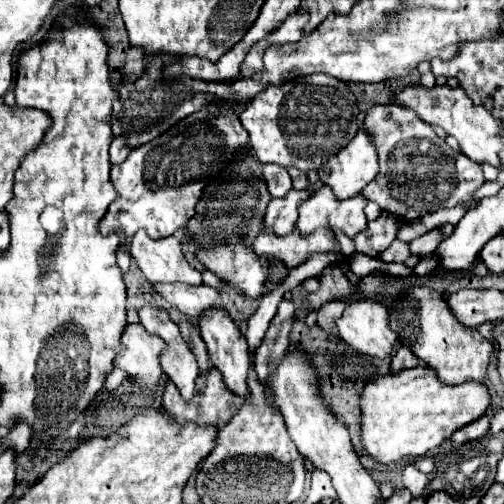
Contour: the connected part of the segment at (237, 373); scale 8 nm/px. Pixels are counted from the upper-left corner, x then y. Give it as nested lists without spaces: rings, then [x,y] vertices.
[[[208,308],[206,312],[202,312],[202,318],[198,322],[202,338],[208,346],[208,354],[212,364],[222,372],[224,384],[238,396],[248,398],[248,386],[246,386],[246,376],[248,376],[248,368],[250,368],[250,352],[248,352],[248,344],[246,338],[242,336],[242,332],[238,330],[238,326],[234,324],[234,320],[230,318],[230,314],[224,308]]]

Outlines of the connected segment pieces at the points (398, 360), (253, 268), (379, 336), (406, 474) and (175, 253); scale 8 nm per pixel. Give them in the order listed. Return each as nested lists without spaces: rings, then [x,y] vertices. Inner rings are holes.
[[[402,346],[394,358],[392,358],[392,372],[400,372],[400,370],[406,370],[406,368],[416,368],[416,366],[422,366],[422,360],[418,360],[406,346]]]
[[[242,242],[236,244],[220,244],[196,250],[198,260],[214,272],[224,284],[240,288],[250,300],[262,296],[264,282],[270,274],[270,260],[266,256],[258,256],[252,248]]]
[[[354,298],[336,320],[340,338],[354,350],[386,358],[394,352],[396,332],[388,326],[388,308],[372,298]]]
[[[406,464],[406,468],[402,470],[402,482],[404,486],[412,492],[412,496],[422,496],[424,490],[428,488],[428,476],[422,474],[414,464]]]
[[[136,234],[130,244],[130,256],[136,260],[138,268],[152,284],[168,282],[184,282],[190,286],[202,284],[202,274],[186,262],[180,250],[178,236],[150,240],[144,234]]]

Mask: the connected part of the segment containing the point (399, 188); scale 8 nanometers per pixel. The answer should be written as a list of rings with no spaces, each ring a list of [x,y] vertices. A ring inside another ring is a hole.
[[[380,104],[368,112],[364,126],[374,136],[380,172],[362,194],[400,220],[412,222],[440,208],[452,208],[458,204],[466,206],[472,202],[474,192],[484,184],[480,164],[474,164],[468,156],[452,150],[436,136],[432,126],[418,120],[412,110],[396,104]],[[412,146],[418,146],[422,154],[410,154]]]

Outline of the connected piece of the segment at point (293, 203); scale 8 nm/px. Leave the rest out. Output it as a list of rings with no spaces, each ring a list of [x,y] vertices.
[[[292,188],[284,198],[270,200],[266,208],[264,224],[278,236],[286,236],[290,230],[294,230],[294,220],[298,218],[298,204],[302,204],[302,200],[306,200],[306,196],[310,196],[310,192],[314,190],[316,188],[310,188],[310,190]]]

